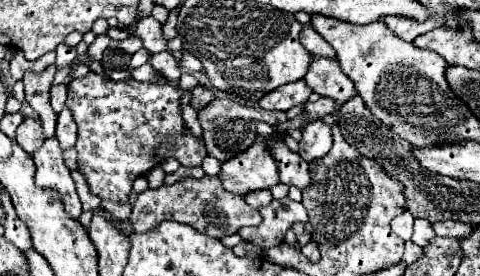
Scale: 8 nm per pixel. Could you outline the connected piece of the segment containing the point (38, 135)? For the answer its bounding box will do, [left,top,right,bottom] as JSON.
[16,117,44,155]

